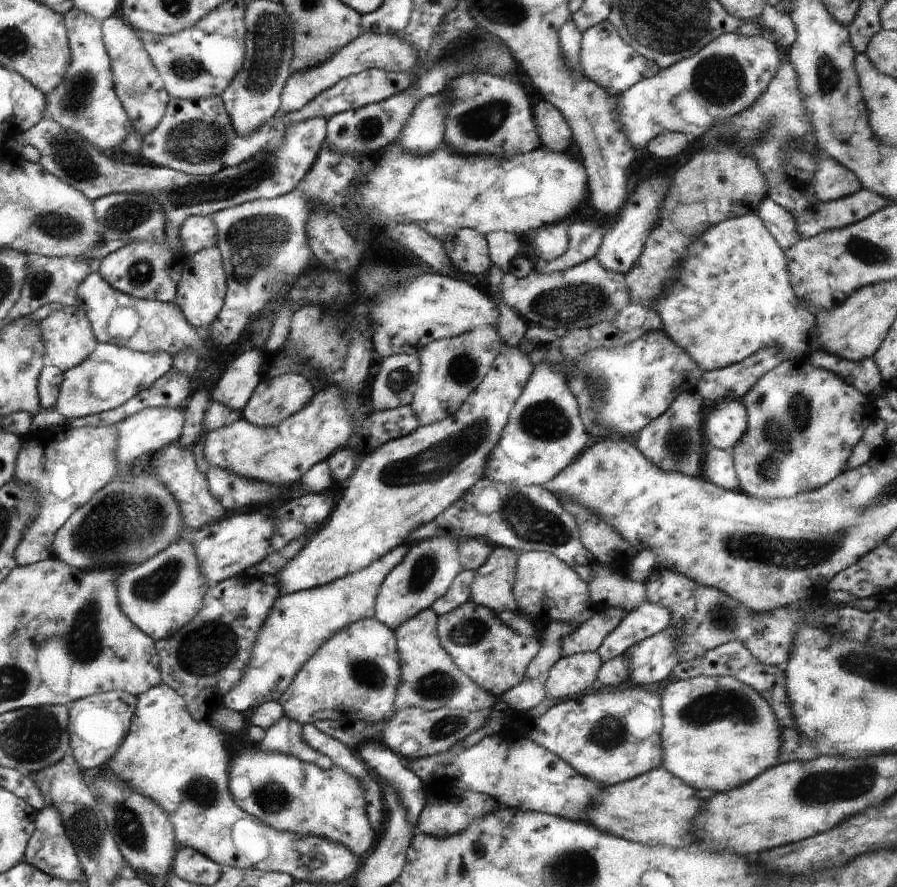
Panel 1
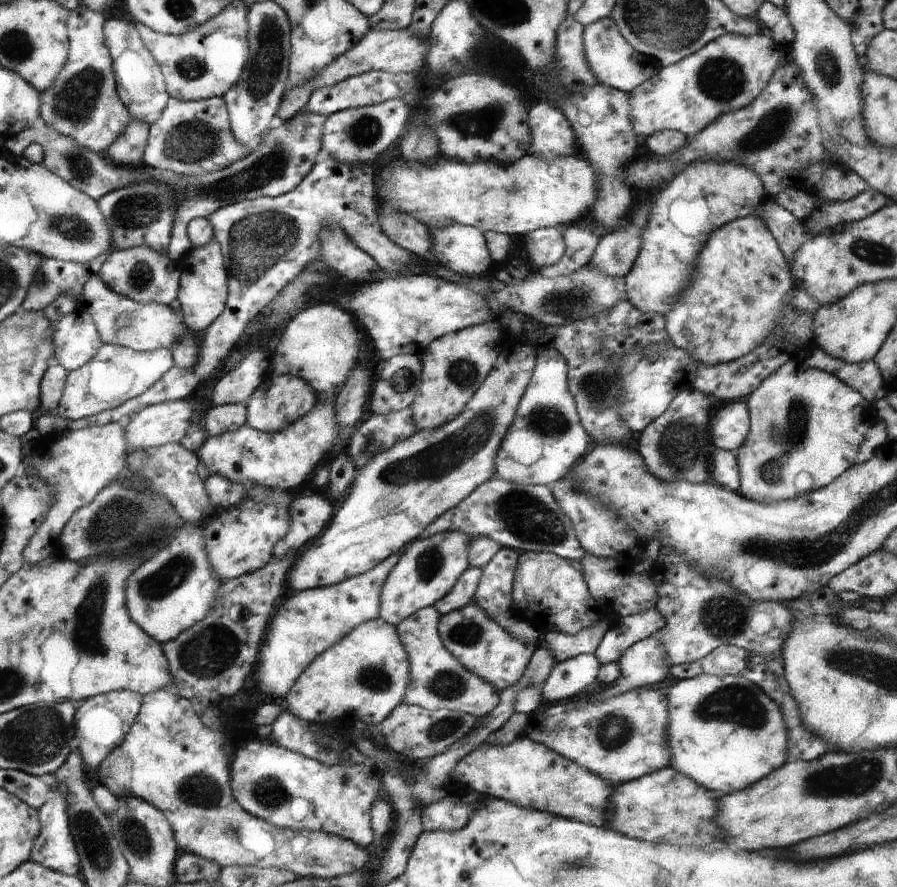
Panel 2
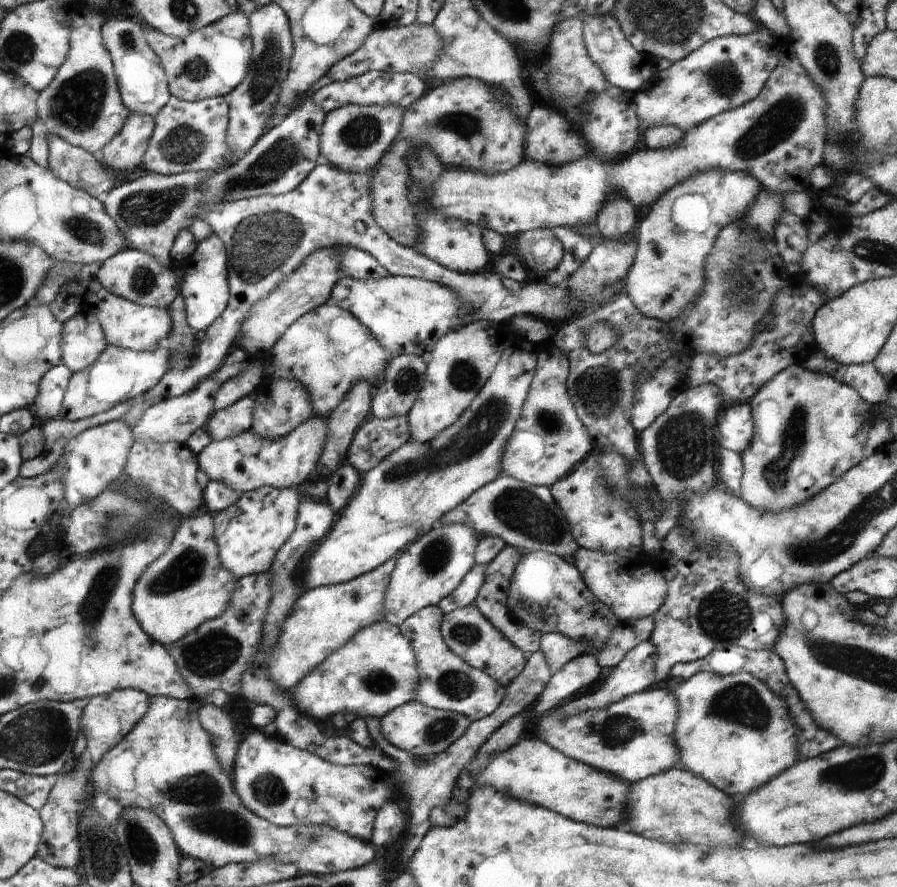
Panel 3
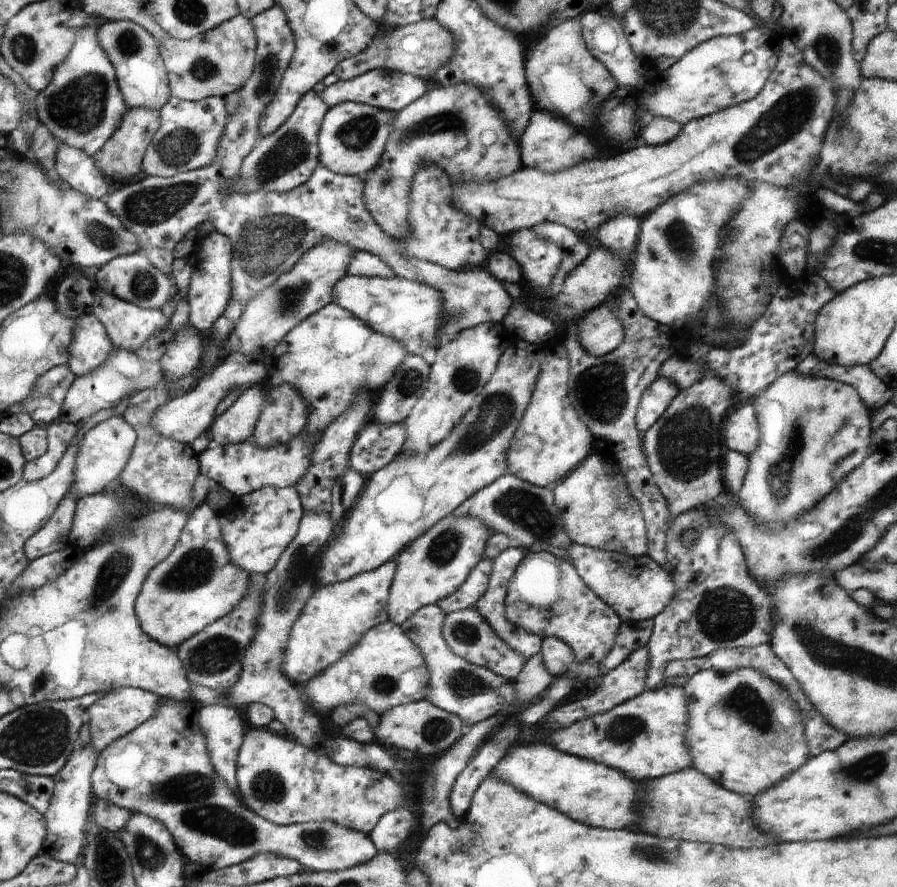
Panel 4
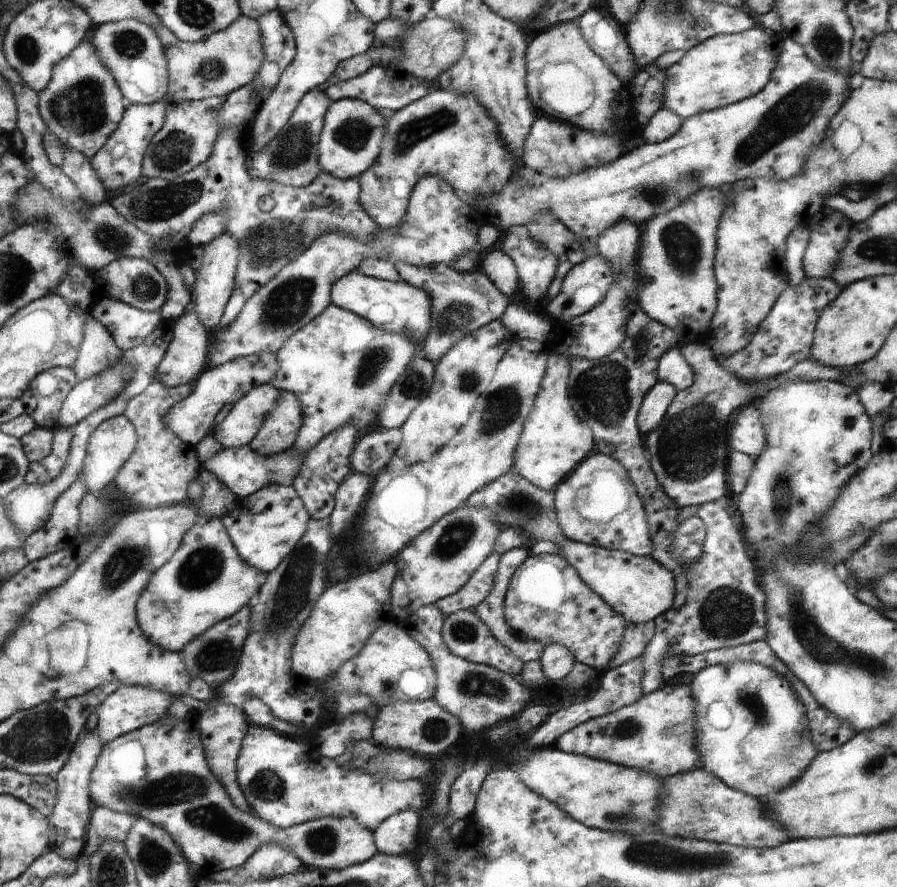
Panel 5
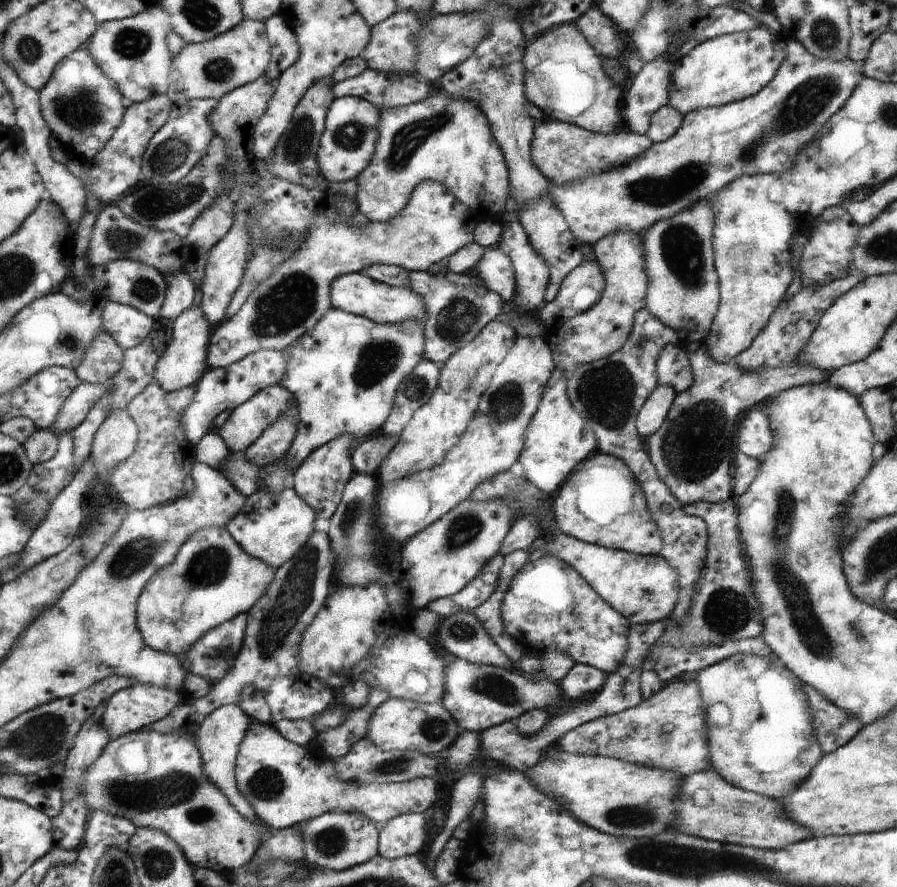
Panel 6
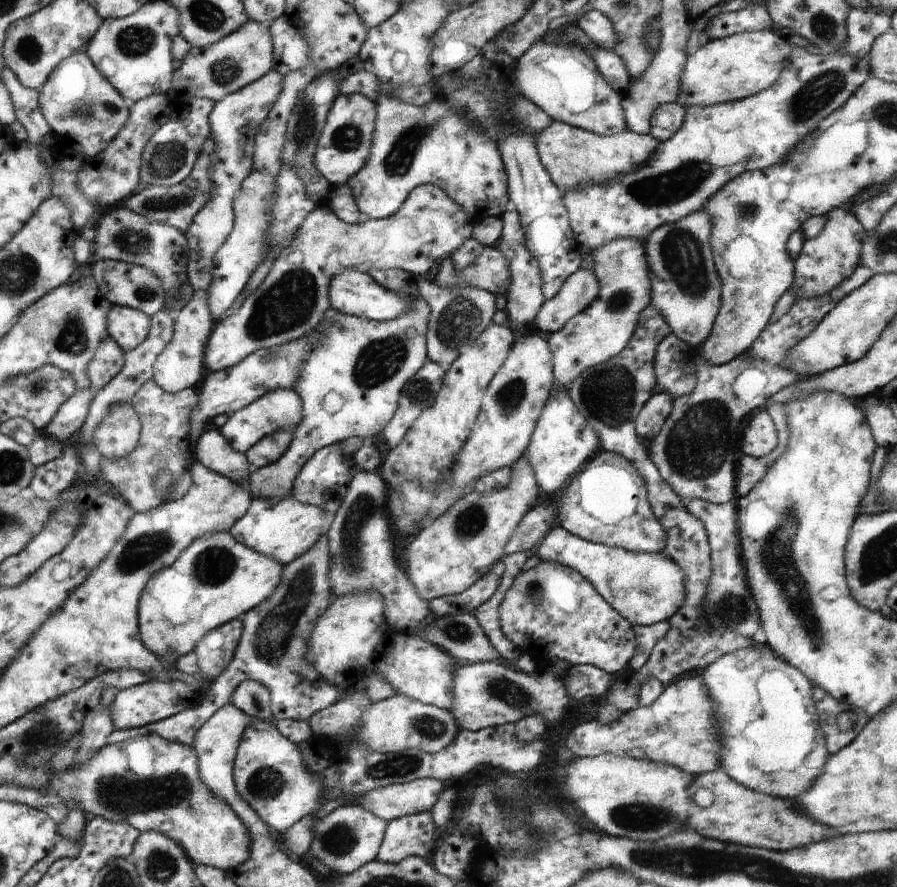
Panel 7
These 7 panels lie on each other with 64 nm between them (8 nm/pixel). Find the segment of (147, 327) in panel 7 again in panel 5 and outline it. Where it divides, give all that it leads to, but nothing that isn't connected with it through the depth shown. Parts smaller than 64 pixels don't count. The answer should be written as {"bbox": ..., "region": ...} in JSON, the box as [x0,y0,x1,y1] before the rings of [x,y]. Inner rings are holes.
{"bbox":[93,295,164,350],"region":[[[99,295],[93,316],[111,330],[122,350],[135,349],[164,322],[161,312],[140,310],[114,297]]]}

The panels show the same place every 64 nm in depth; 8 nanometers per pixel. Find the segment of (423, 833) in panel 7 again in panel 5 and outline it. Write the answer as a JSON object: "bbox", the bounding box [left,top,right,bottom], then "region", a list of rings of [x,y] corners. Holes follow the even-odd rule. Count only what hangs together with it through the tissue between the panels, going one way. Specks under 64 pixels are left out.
{"bbox":[373,810,420,855],"region":[[[407,810],[388,817],[373,834],[378,852],[385,855],[404,855],[404,852],[412,850],[418,844],[418,832],[420,813]]]}

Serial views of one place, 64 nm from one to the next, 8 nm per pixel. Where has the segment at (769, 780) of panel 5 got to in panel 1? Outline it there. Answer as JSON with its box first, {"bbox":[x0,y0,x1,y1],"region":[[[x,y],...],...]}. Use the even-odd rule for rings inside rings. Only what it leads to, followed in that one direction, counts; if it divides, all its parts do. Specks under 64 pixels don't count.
{"bbox":[661,676,780,794],"region":[[[697,676],[674,680],[663,690],[661,767],[703,794],[728,792],[780,764],[780,722],[763,695],[740,679]]]}

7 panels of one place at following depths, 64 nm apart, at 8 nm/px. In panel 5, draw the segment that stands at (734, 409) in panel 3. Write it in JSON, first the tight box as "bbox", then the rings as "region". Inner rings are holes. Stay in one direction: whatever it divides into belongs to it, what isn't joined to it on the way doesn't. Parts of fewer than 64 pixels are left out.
{"bbox":[730,406,767,458],"region":[[[747,406],[735,415],[730,443],[735,451],[758,458],[767,448],[767,430],[758,408]]]}

